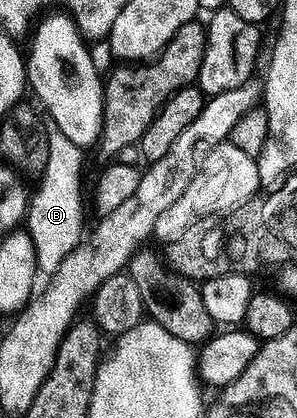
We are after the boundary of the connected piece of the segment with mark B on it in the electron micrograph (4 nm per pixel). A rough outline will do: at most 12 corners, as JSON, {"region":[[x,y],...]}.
{"region":[[56,125],[26,230],[51,276],[84,240],[86,156]]}

